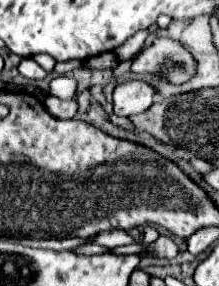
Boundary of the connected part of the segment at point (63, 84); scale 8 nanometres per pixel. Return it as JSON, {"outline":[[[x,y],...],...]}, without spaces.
{"outline":[[[58,76],[58,78],[54,78],[50,82],[50,90],[52,90],[52,96],[70,100],[74,96],[74,92],[76,92],[76,80],[66,78],[66,76]]]}

